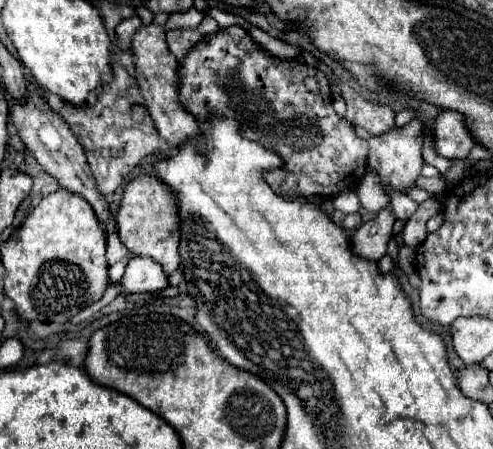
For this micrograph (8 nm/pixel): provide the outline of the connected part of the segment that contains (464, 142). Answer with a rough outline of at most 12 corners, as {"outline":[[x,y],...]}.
{"outline":[[457,112],[423,124],[443,158],[467,158],[475,140]]}

